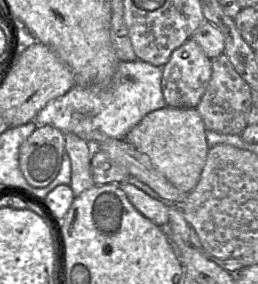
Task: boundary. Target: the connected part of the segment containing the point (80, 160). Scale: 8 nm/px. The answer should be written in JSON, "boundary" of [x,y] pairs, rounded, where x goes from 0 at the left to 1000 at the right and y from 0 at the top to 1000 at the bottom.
{"boundary":[[[283,468],[252,472],[252,535],[275,563],[271,655],[291,690],[360,658],[368,641],[353,613],[360,514]]]}

